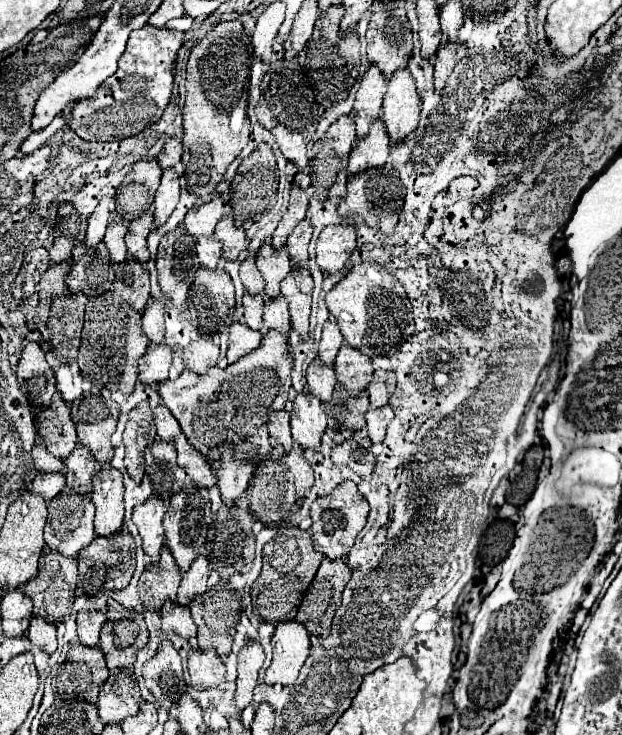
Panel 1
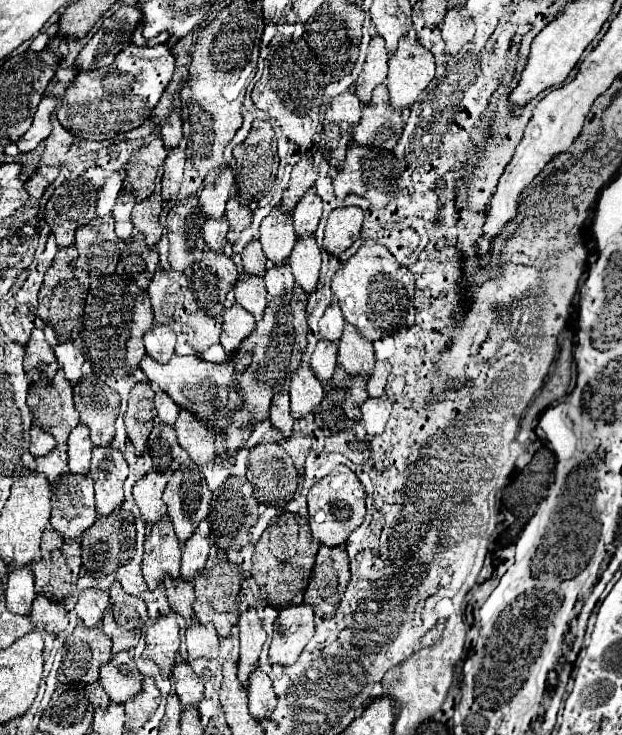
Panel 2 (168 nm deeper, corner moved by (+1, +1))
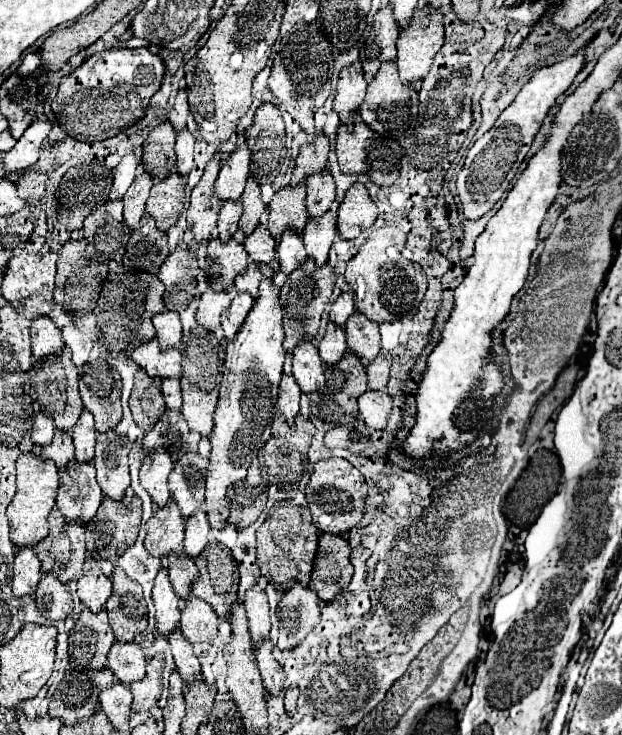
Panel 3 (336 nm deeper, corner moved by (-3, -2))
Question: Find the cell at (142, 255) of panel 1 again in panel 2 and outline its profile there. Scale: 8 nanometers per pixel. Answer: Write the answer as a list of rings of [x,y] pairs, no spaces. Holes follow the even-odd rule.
[[[155,191],[151,197],[143,199],[133,209],[133,225],[137,231],[145,235],[145,241],[149,245],[155,245],[159,237],[163,235],[163,225],[159,223],[159,215],[163,209],[163,197],[161,191]]]

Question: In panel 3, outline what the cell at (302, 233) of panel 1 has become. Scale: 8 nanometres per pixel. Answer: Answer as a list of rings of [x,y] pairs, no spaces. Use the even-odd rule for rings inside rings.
[[[321,170],[319,174],[311,174],[307,178],[307,198],[305,208],[307,216],[325,214],[335,200],[335,184],[329,170]]]

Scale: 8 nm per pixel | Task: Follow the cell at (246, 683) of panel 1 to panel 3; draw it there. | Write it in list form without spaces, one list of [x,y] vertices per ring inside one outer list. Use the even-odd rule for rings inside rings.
[[[255,586],[255,588],[245,592],[243,604],[245,604],[245,610],[247,610],[251,642],[253,642],[253,648],[257,648],[257,646],[261,646],[261,642],[265,642],[265,638],[269,638],[269,630],[271,630],[267,596],[265,596],[263,590],[259,590]]]

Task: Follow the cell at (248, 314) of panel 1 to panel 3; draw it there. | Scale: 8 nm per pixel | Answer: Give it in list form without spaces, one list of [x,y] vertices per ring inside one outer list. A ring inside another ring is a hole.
[[[249,264],[245,274],[235,278],[235,288],[239,292],[249,292],[253,298],[257,298],[261,278],[269,278],[269,276],[273,276],[273,268],[271,266],[267,266],[267,264],[261,264],[261,266]]]

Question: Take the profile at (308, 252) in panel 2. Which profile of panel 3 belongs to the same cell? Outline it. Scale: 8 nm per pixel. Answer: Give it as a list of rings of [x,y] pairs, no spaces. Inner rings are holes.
[[[329,212],[319,216],[319,218],[311,218],[307,222],[301,238],[305,242],[307,256],[313,258],[317,262],[317,266],[325,266],[327,252],[329,252],[331,242],[333,242],[335,236],[337,236],[335,216],[331,216]]]

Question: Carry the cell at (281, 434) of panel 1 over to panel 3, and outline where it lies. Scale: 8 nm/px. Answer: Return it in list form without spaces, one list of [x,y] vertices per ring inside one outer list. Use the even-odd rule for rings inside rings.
[[[283,374],[281,384],[279,384],[279,396],[277,396],[277,408],[285,416],[287,424],[293,426],[295,416],[299,414],[299,386],[291,374]]]

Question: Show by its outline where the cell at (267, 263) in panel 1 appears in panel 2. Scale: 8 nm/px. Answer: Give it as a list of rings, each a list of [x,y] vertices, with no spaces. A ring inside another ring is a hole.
[[[281,207],[273,209],[259,227],[259,241],[269,261],[273,263],[287,261],[293,251],[293,245],[297,243],[291,213],[283,211]]]

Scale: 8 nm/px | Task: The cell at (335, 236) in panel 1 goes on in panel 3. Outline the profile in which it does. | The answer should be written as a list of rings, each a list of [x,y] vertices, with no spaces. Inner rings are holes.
[[[353,184],[347,190],[345,200],[337,212],[337,234],[343,240],[353,240],[373,226],[377,220],[377,208],[371,202],[363,184]]]

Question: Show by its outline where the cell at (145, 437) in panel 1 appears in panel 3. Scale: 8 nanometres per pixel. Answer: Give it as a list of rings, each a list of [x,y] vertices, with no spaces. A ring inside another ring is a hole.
[[[145,370],[135,374],[135,388],[131,392],[129,408],[135,424],[143,432],[149,432],[165,414],[165,402],[159,386],[161,378],[149,378]]]

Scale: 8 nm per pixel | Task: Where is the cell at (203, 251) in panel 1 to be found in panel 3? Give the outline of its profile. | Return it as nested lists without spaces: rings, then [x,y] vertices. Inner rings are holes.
[[[223,202],[219,210],[219,220],[217,220],[217,230],[219,230],[219,240],[229,242],[231,236],[237,230],[237,222],[241,218],[241,202]]]

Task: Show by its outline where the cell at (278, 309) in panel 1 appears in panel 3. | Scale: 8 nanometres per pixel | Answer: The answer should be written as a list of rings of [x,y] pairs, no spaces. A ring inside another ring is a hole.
[[[285,230],[285,234],[277,244],[277,258],[279,258],[279,272],[285,276],[289,276],[293,270],[297,270],[297,266],[301,266],[307,254],[299,232]]]

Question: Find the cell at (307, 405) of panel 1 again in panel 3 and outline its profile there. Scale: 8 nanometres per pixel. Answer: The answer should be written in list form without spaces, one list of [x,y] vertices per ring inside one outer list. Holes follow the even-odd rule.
[[[305,342],[293,352],[293,376],[301,388],[301,394],[311,394],[325,386],[323,364],[317,348],[311,342]]]

